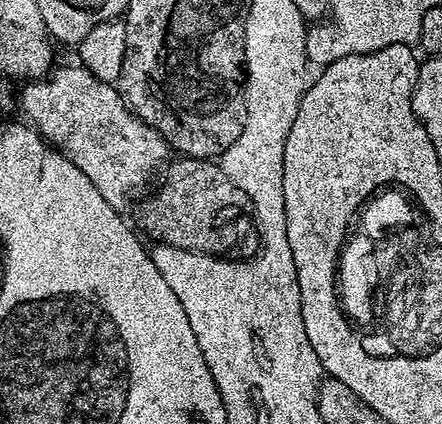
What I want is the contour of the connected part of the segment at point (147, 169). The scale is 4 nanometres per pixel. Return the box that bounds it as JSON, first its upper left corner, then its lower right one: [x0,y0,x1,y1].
[20,66,170,212]

